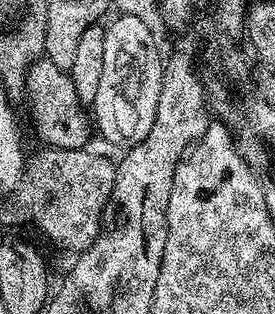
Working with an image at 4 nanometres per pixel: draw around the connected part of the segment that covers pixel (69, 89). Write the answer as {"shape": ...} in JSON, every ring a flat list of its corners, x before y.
{"shape":[[45,58,36,61,26,75,25,96,34,132,43,140,41,143,45,147,76,150,86,146,92,137,92,120,80,98,76,98,76,86,72,86,67,69]]}

